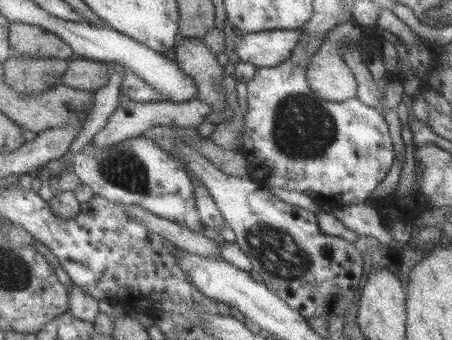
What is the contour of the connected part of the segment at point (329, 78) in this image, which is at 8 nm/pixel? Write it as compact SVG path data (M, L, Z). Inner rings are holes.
M354 19L345 20L326 33L327 40L320 44L318 50L309 58L305 66L307 83L311 91L314 91L322 100L340 102L354 97L357 81L347 64L337 54L337 45L345 38L359 34L361 34L361 26Z

